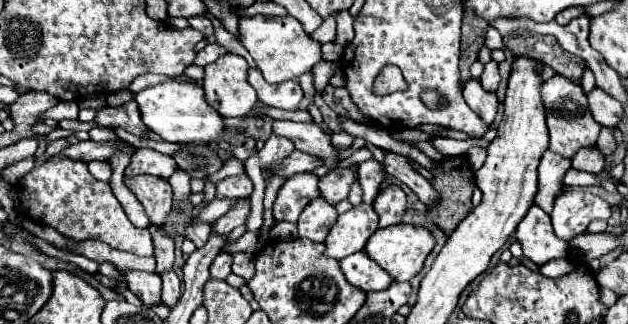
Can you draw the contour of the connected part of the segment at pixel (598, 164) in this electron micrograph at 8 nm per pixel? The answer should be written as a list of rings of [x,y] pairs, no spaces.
[[[592,146],[592,148],[582,148],[574,154],[572,158],[572,168],[576,170],[584,170],[584,172],[592,172],[598,174],[604,168],[604,154]]]

